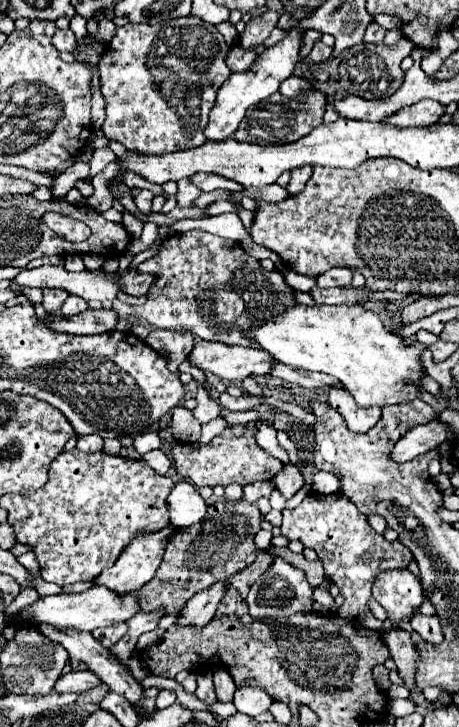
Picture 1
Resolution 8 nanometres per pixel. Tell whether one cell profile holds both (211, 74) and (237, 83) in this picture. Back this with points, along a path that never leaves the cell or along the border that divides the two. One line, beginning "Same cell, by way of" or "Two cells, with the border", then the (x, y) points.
Two cells, with the border (207, 141), (206, 137), (204, 136), (204, 128), (208, 125), (210, 110), (214, 107), (218, 90), (224, 85), (224, 82), (227, 81), (231, 73)

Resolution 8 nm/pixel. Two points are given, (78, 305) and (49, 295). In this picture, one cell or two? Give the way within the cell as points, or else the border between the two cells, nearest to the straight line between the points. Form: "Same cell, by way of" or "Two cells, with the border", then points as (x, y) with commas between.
Two cells, with the border (59, 314), (60, 308), (64, 305), (64, 302), (66, 301), (66, 298), (68, 298), (69, 295)

